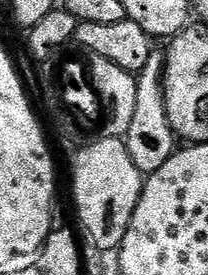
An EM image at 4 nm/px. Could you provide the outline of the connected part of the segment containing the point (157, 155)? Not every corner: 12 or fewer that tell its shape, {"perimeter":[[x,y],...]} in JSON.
{"perimeter":[[165,52],[137,76],[123,138],[149,177],[178,151],[165,105]]}

